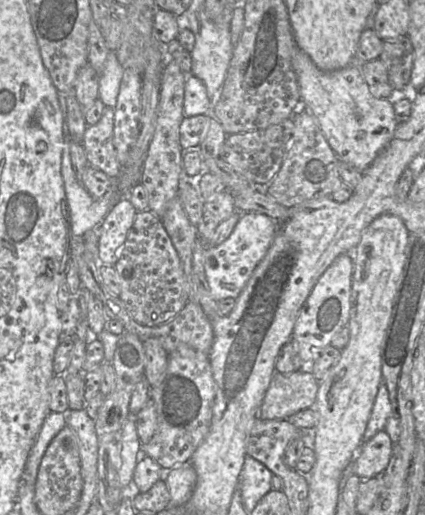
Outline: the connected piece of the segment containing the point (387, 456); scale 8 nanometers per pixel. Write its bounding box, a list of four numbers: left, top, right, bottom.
[352,431,394,480]

